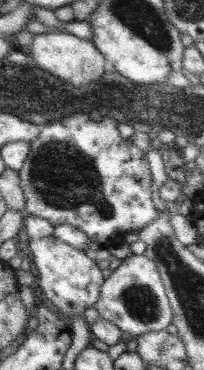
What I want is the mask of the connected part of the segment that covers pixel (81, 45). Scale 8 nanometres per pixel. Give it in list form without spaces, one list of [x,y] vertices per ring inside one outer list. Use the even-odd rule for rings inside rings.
[[[48,32],[34,36],[33,44],[26,50],[29,57],[45,73],[51,74],[63,81],[70,82],[73,87],[89,86],[91,83],[103,77],[110,68],[107,60],[91,41],[82,40],[77,36]]]

